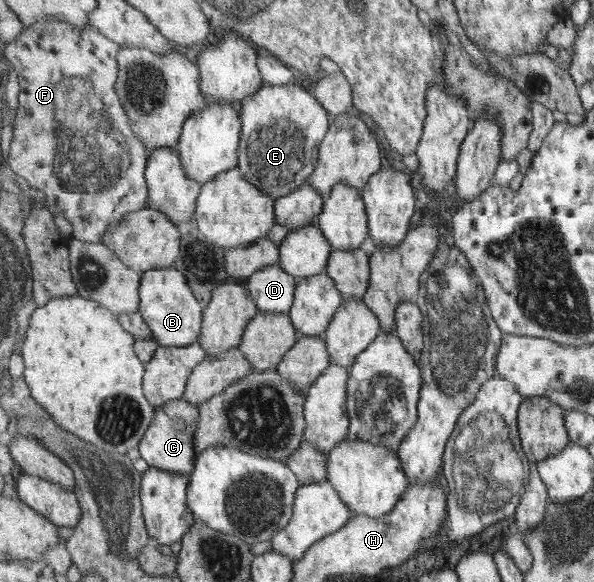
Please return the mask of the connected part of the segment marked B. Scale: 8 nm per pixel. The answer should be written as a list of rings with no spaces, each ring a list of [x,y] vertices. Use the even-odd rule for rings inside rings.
[[[170,272],[164,276],[156,276],[152,282],[140,284],[140,308],[144,320],[150,325],[154,338],[160,346],[185,347],[196,342],[203,329],[203,309],[198,298],[192,294],[188,280],[184,274]]]

